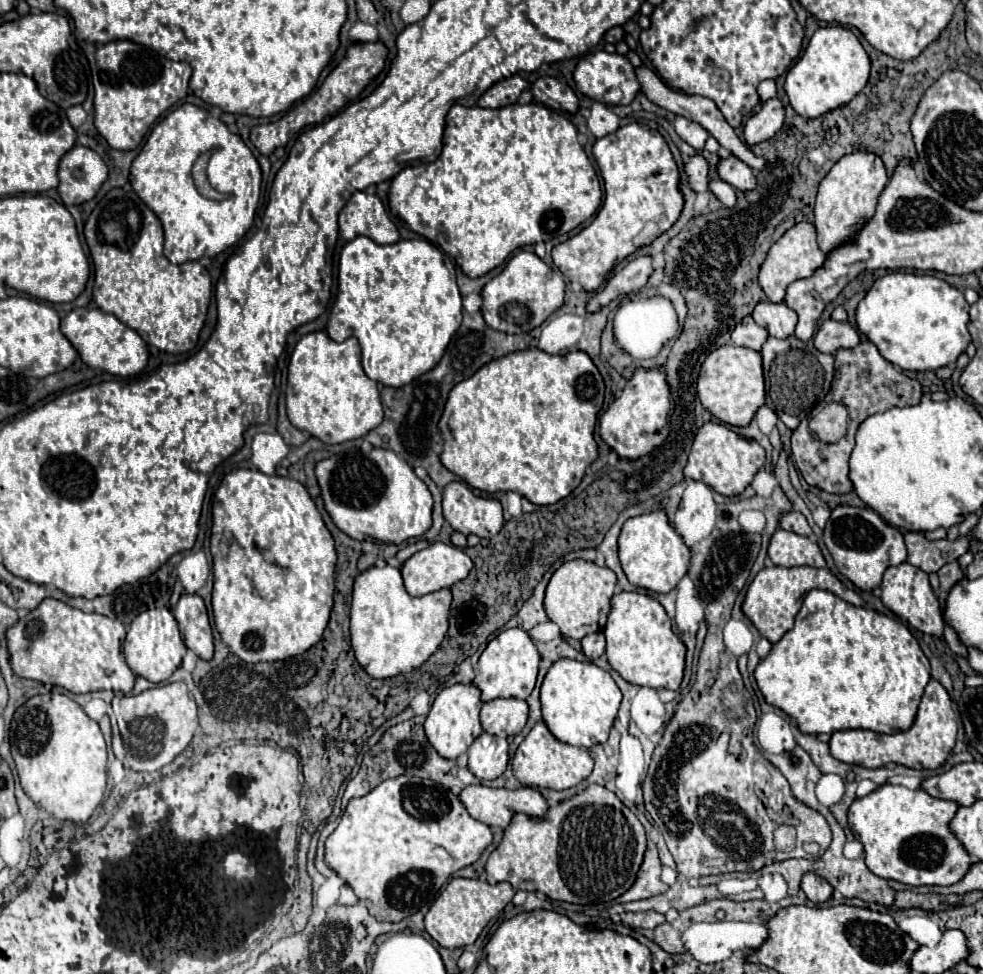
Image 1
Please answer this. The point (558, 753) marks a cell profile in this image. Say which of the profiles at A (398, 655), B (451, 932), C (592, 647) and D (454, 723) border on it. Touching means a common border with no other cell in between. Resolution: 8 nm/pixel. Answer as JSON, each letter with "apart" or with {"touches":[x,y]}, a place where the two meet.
{"A":"apart","B":"apart","C":"apart","D":"apart"}

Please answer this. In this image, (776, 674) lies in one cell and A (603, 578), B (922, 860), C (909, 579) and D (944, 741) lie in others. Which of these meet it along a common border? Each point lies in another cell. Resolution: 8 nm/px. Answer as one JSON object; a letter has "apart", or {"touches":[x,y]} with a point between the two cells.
{"A":"apart","B":"apart","C":{"touches":[902,620]},"D":{"touches":[895,731]}}

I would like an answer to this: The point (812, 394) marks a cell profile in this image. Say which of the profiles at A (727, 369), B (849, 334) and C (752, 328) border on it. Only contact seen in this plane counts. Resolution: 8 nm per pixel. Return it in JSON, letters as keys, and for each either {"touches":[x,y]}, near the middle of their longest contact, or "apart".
{"A":{"touches":[764,376]},"B":{"touches":[819,349]},"C":{"touches":[764,343]}}

